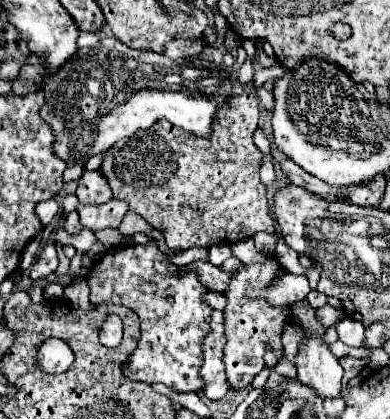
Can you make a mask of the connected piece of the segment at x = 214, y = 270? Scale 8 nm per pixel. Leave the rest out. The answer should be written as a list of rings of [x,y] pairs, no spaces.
[[[194,262],[194,264],[188,264],[184,270],[196,270],[200,274],[198,276],[200,282],[206,284],[208,290],[216,290],[216,292],[224,292],[228,288],[228,282],[232,276],[210,262]]]

